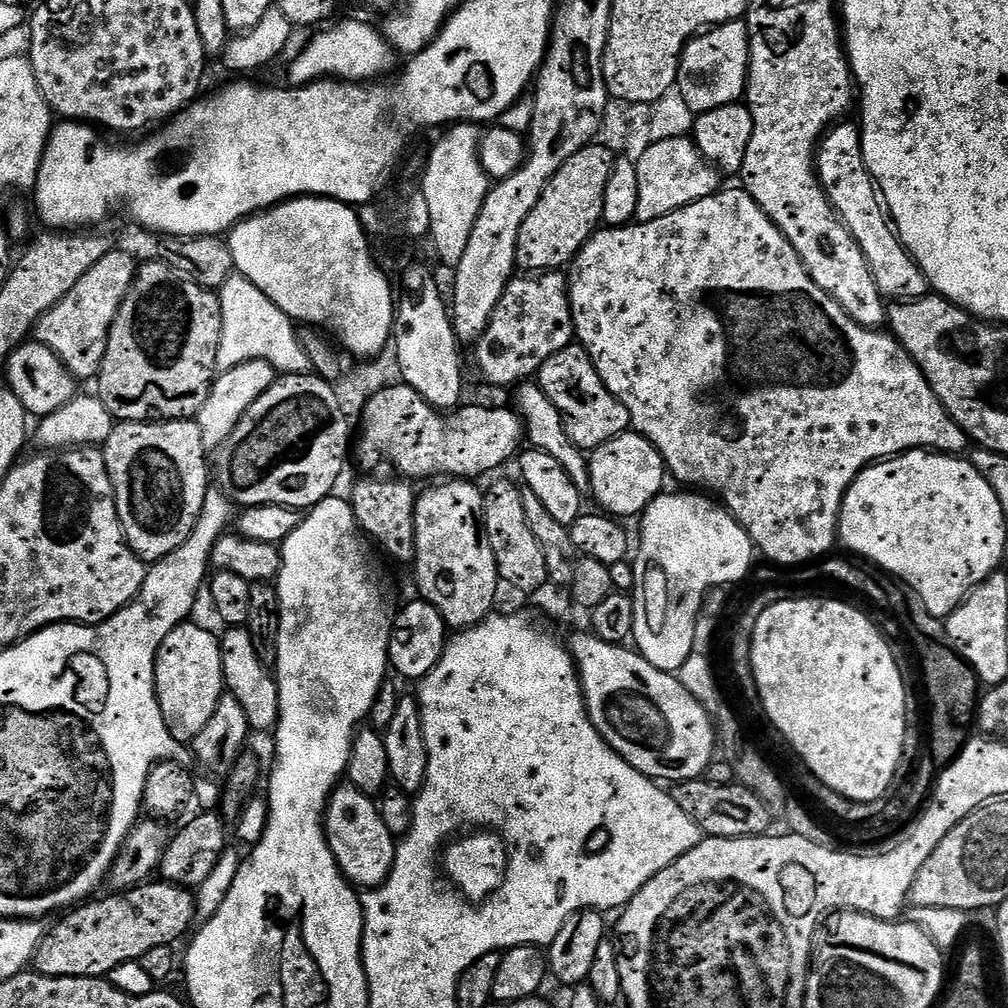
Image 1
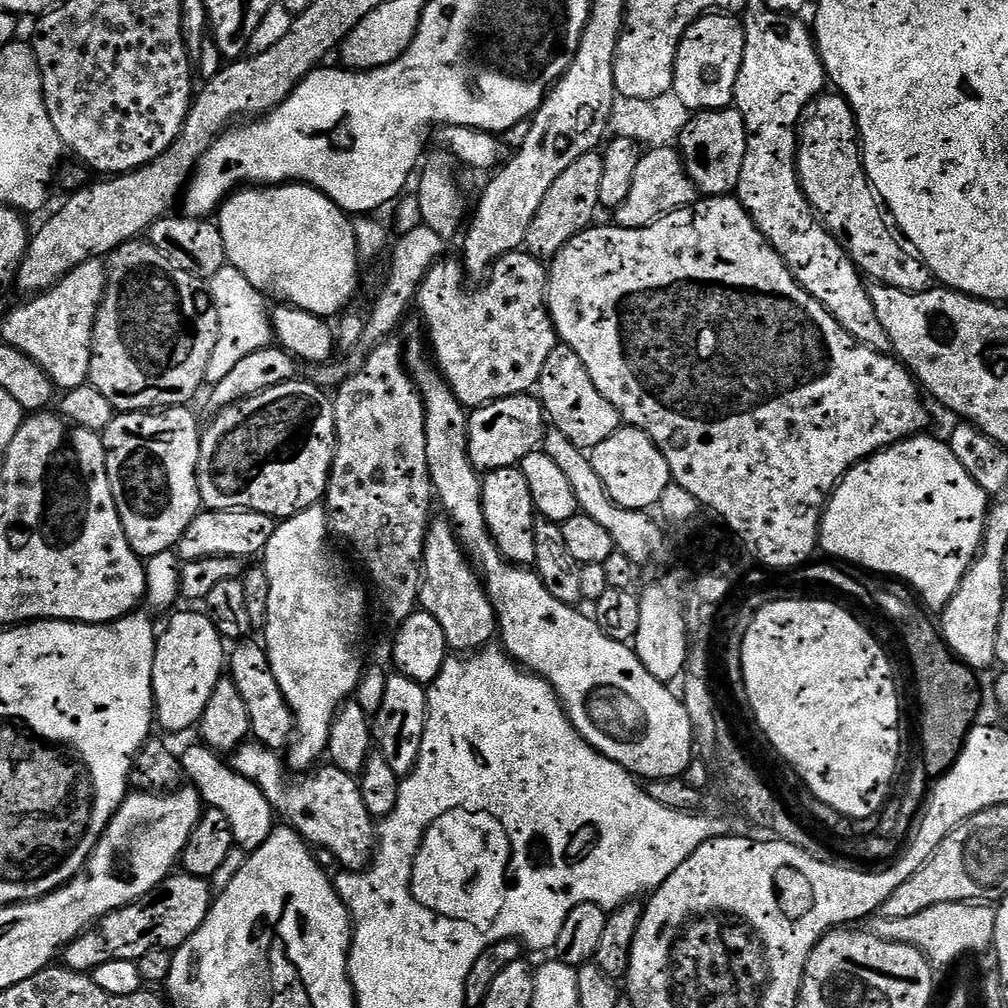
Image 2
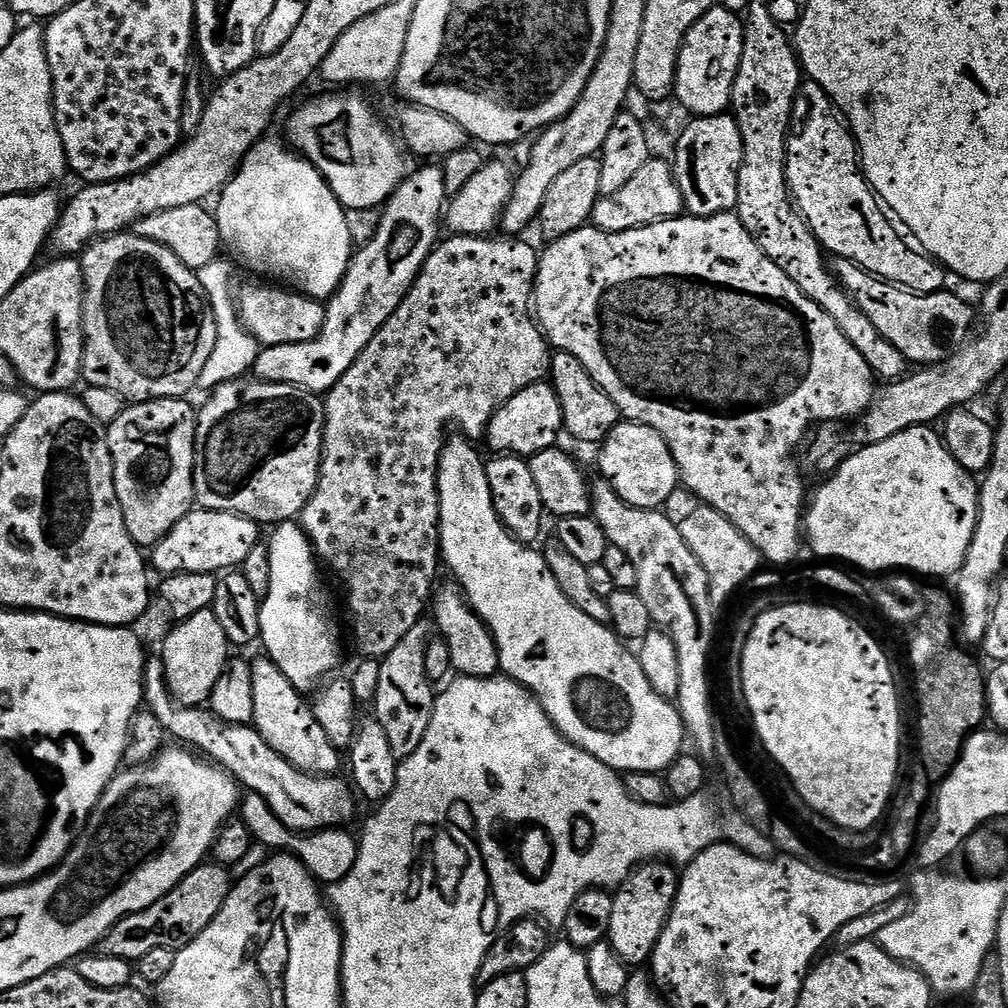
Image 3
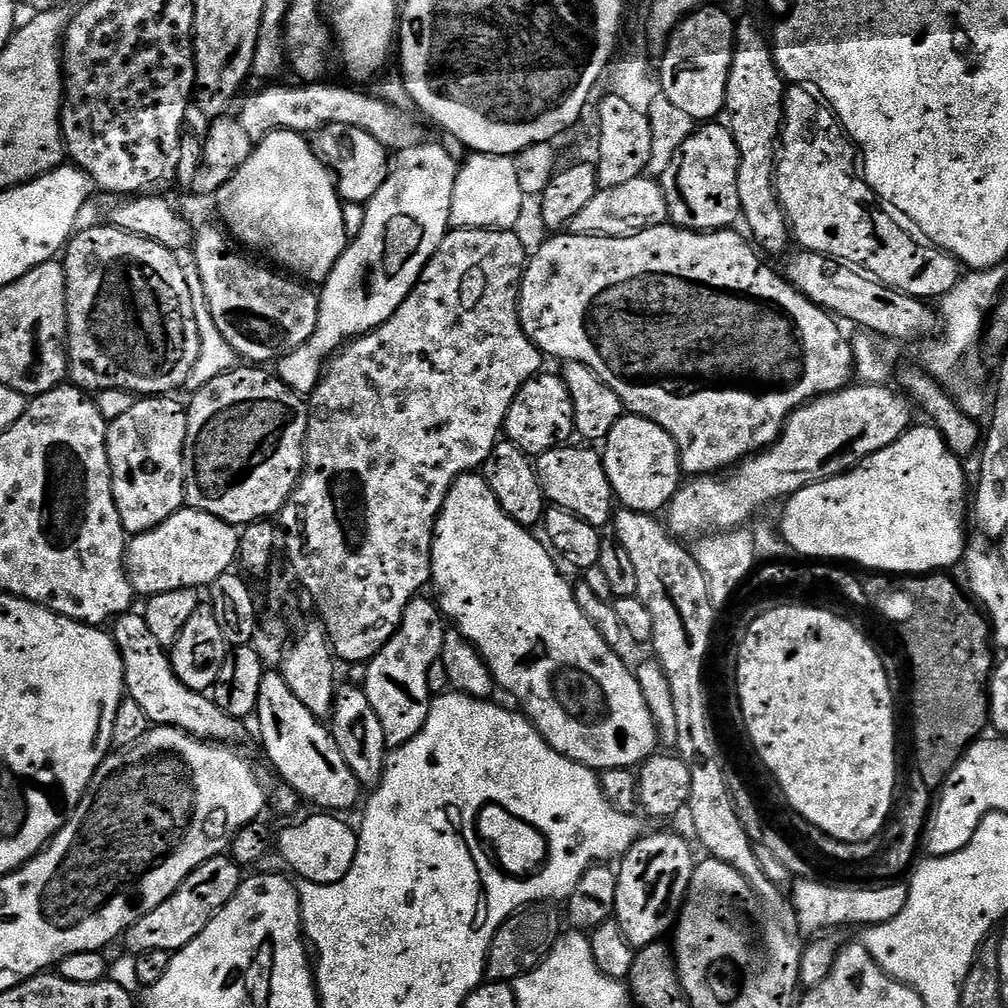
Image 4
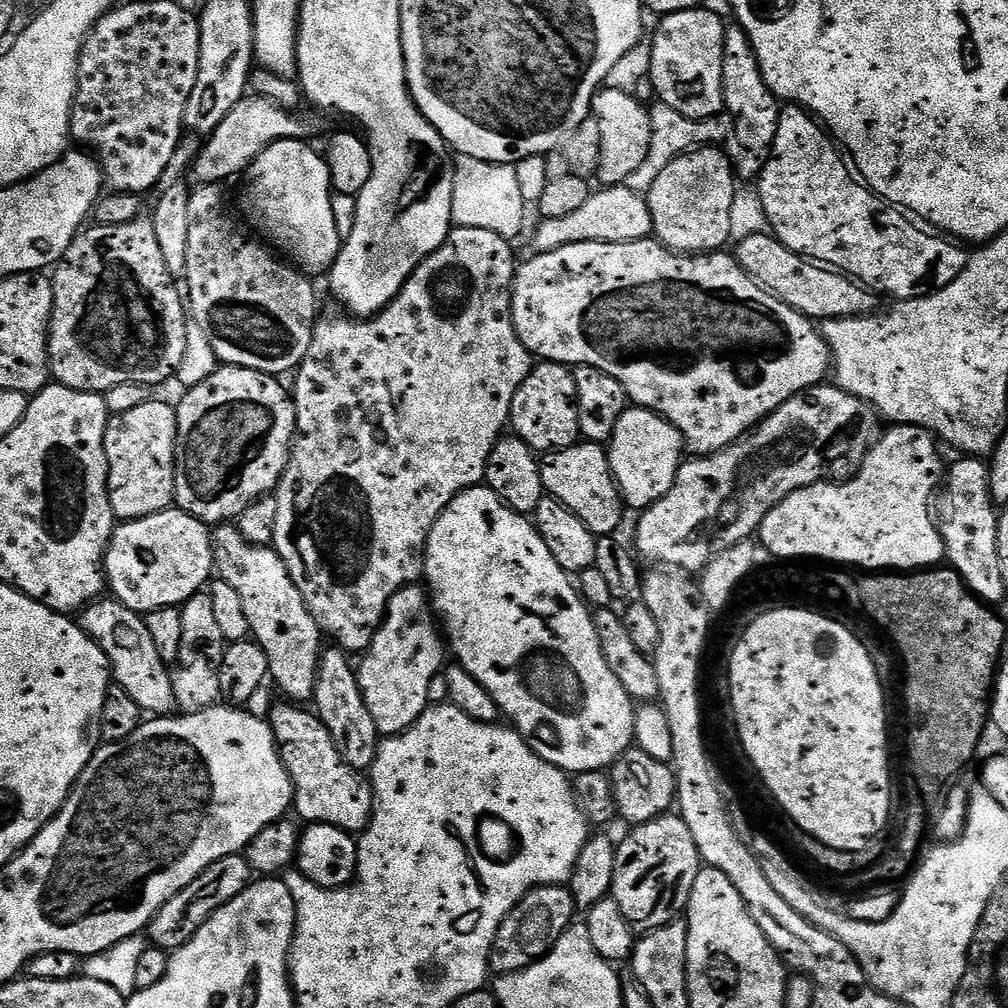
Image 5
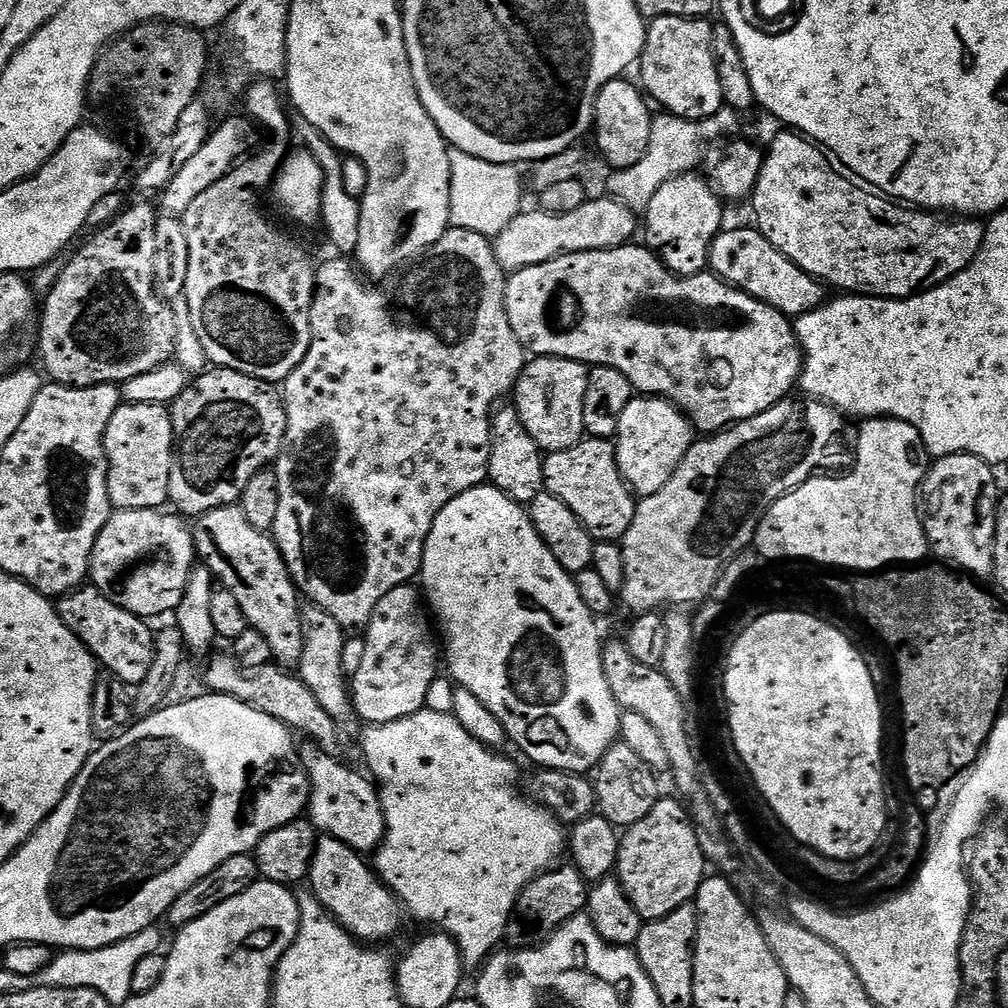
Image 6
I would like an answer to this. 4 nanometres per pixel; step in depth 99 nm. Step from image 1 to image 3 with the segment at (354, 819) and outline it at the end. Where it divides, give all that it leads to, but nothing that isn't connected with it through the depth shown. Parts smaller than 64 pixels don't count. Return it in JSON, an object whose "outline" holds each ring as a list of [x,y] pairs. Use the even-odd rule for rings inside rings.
{"outline":[[[159,659],[147,661],[144,669],[144,699],[147,711],[152,712],[158,722],[162,722],[165,733],[171,739],[172,736],[176,739],[173,741],[191,746],[211,763],[223,768],[241,789],[260,795],[279,822],[292,833],[339,829],[355,814],[357,797],[353,789],[347,783],[344,785],[340,778],[300,772],[272,749],[254,726],[228,724],[204,706],[185,708],[177,704],[168,692],[168,685],[164,683],[164,666]]]}

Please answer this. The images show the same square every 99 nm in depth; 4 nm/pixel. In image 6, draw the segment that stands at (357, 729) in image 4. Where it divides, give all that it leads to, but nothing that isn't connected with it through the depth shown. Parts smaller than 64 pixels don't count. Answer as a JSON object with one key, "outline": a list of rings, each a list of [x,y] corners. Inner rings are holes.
{"outline":[[[315,606],[305,607],[302,619],[304,645],[302,646],[302,658],[298,665],[301,682],[314,694],[314,698],[318,698],[322,710],[326,710],[326,714],[330,714],[330,718],[334,718],[336,725],[345,726],[344,724],[357,723],[356,708],[352,704],[350,676],[344,671],[345,628],[330,614],[326,614],[324,608]]]}

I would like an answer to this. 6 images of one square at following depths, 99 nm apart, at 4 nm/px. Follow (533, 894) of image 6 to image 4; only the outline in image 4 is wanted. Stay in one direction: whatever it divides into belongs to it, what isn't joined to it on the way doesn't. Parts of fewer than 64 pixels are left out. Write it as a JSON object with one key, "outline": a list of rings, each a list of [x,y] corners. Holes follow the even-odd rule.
{"outline":[[[541,902],[533,904],[529,907],[520,909],[519,912],[514,913],[513,916],[508,916],[506,922],[502,922],[502,926],[494,934],[494,938],[488,947],[488,962],[486,965],[486,976],[492,982],[514,982],[519,976],[524,976],[528,972],[540,965],[544,959],[552,952],[552,947],[555,946],[556,941],[562,935],[560,929],[560,920],[562,924],[562,916],[556,912],[551,912],[547,903]]]}

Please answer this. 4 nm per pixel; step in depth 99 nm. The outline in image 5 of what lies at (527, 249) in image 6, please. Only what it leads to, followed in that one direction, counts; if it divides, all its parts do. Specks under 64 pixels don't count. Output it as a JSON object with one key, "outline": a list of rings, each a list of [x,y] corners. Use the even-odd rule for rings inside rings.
{"outline":[[[604,186],[593,191],[590,198],[579,210],[570,213],[566,218],[541,219],[536,233],[532,236],[533,253],[558,250],[578,242],[634,242],[647,240],[653,235],[652,215],[648,209],[647,199],[641,193],[625,186]]]}

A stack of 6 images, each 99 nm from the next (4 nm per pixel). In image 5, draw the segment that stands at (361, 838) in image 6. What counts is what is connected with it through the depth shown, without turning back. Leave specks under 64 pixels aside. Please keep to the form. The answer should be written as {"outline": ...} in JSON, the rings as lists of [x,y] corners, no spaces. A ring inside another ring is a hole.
{"outline":[[[292,702],[283,703],[273,706],[270,723],[280,757],[292,779],[295,815],[309,825],[326,823],[351,834],[363,833],[372,819],[371,783],[338,754],[338,746],[334,746],[332,735],[315,711],[307,712],[307,707]]]}

